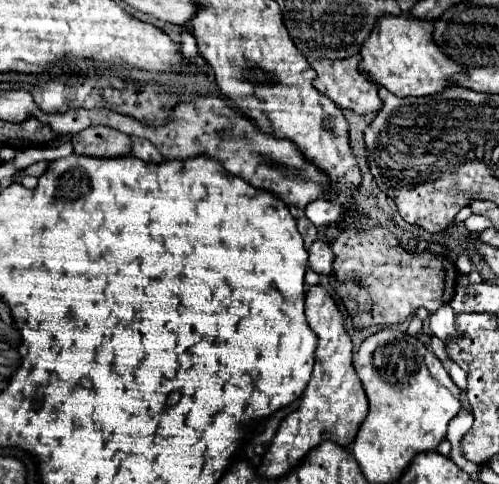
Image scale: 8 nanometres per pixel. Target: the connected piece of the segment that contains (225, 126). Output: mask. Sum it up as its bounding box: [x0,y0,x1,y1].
[42,95,328,209]

